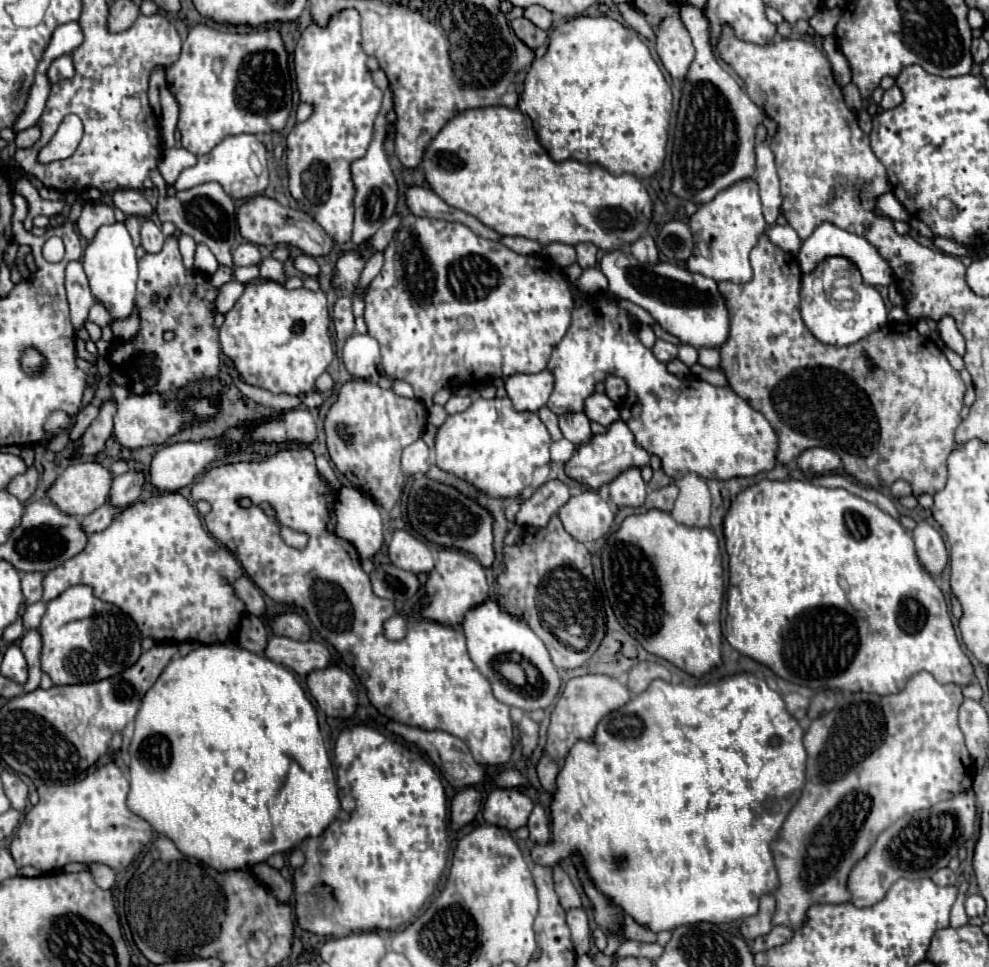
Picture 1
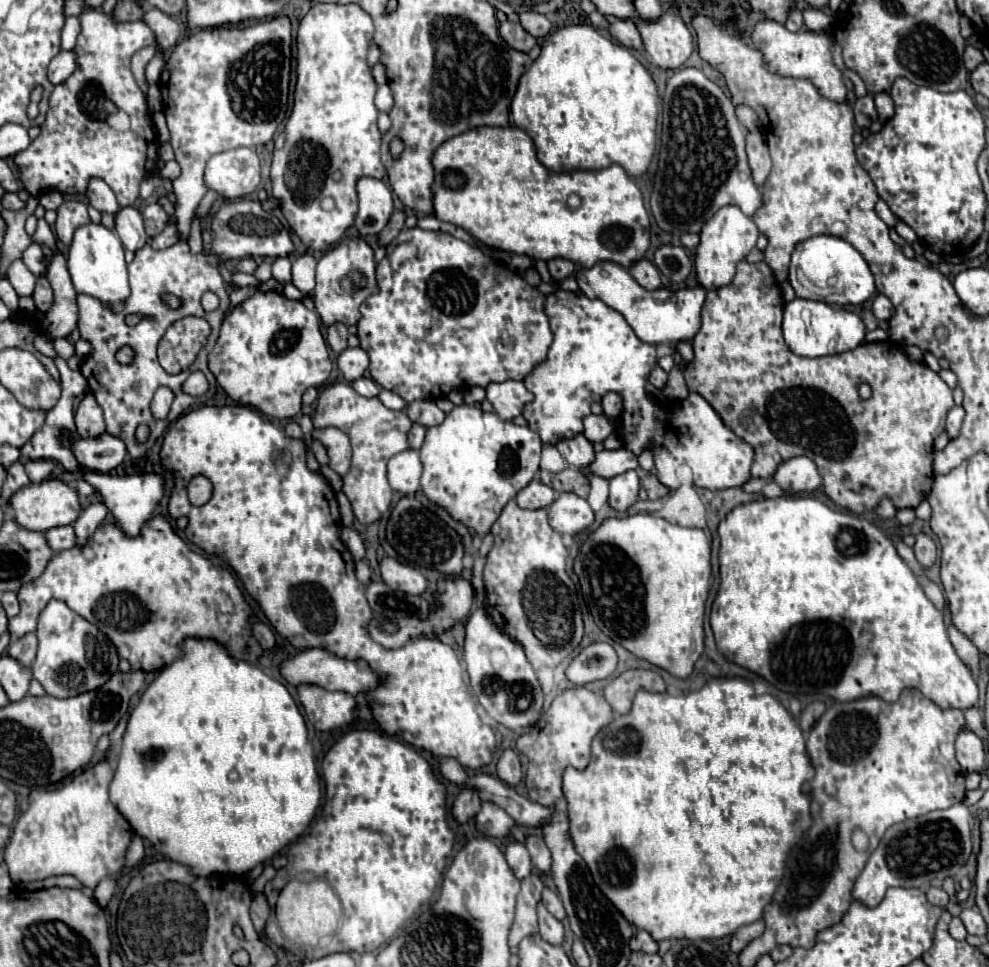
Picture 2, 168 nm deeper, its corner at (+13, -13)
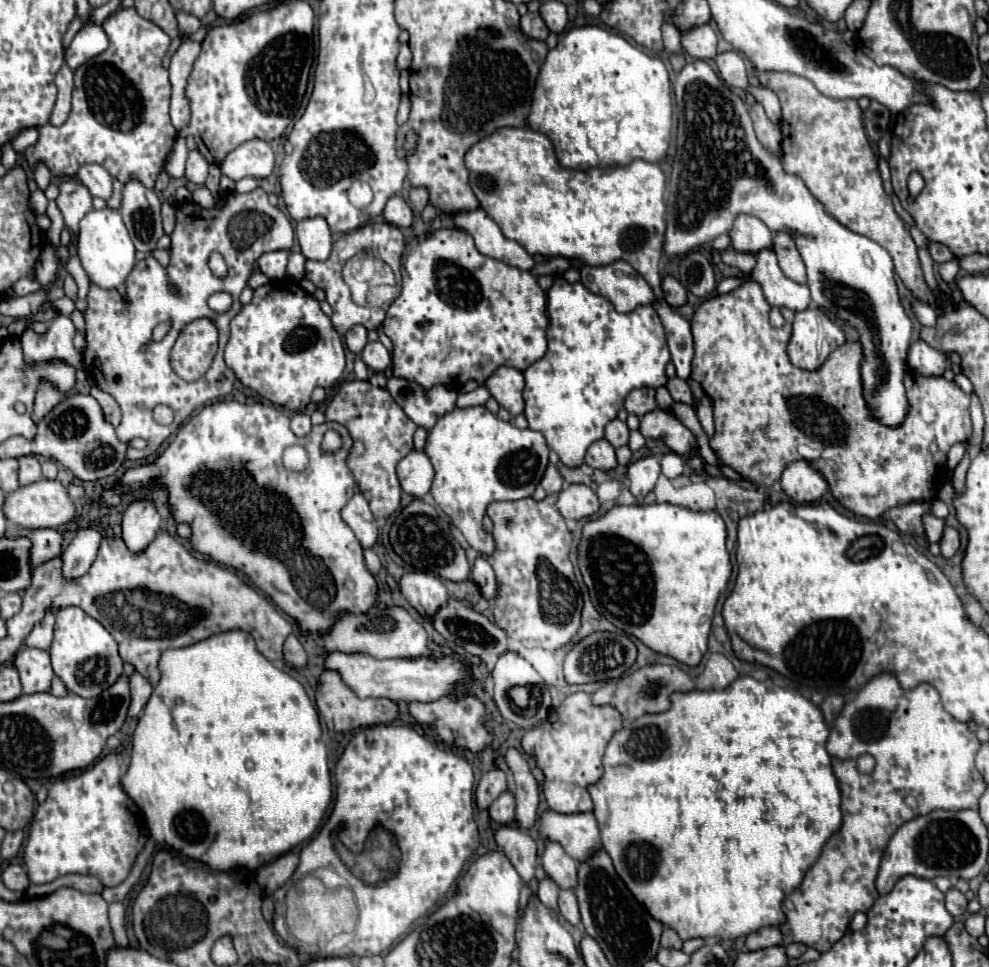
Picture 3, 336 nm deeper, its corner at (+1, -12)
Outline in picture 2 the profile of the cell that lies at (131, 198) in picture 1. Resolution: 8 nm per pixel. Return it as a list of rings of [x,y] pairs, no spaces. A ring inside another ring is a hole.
[[[93,178],[89,182],[89,188],[87,188],[85,196],[89,198],[89,204],[93,208],[97,208],[101,214],[113,214],[115,216],[117,210],[121,210],[113,190],[105,182],[101,182],[99,178]]]

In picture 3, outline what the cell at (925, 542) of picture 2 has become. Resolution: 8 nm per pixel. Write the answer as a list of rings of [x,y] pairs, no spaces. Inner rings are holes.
[[[947,527],[947,531],[945,531],[945,535],[943,535],[939,545],[941,545],[943,557],[951,559],[957,553],[957,549],[961,547],[961,533],[957,529],[953,529],[953,527]]]

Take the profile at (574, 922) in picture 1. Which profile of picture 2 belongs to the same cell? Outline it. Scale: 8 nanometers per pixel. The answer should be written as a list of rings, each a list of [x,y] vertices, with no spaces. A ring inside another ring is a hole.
[[[539,902],[537,912],[539,912],[539,934],[541,934],[541,938],[545,938],[553,946],[561,946],[565,942],[565,928],[563,928],[563,924],[557,918],[553,918],[545,910],[545,906],[541,902]]]

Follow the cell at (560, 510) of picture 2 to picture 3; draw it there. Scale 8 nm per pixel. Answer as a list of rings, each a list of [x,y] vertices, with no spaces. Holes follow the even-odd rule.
[[[571,483],[559,491],[557,509],[565,519],[583,519],[597,513],[599,501],[595,491],[589,489],[587,485]]]

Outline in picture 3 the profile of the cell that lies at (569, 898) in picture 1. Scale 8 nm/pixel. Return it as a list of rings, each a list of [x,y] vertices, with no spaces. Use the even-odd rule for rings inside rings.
[[[569,889],[561,891],[561,895],[559,895],[559,911],[571,925],[579,925],[581,923],[579,905],[577,905],[577,897],[575,897],[573,891],[569,891]]]

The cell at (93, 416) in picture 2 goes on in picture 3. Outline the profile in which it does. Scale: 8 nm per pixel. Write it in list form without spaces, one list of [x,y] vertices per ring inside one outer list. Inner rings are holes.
[[[95,385],[95,387],[91,387],[91,395],[99,401],[99,405],[101,405],[103,413],[105,413],[105,419],[117,427],[117,425],[119,425],[119,421],[121,421],[121,409],[119,409],[117,401],[115,401],[109,393],[101,391],[97,385]]]

